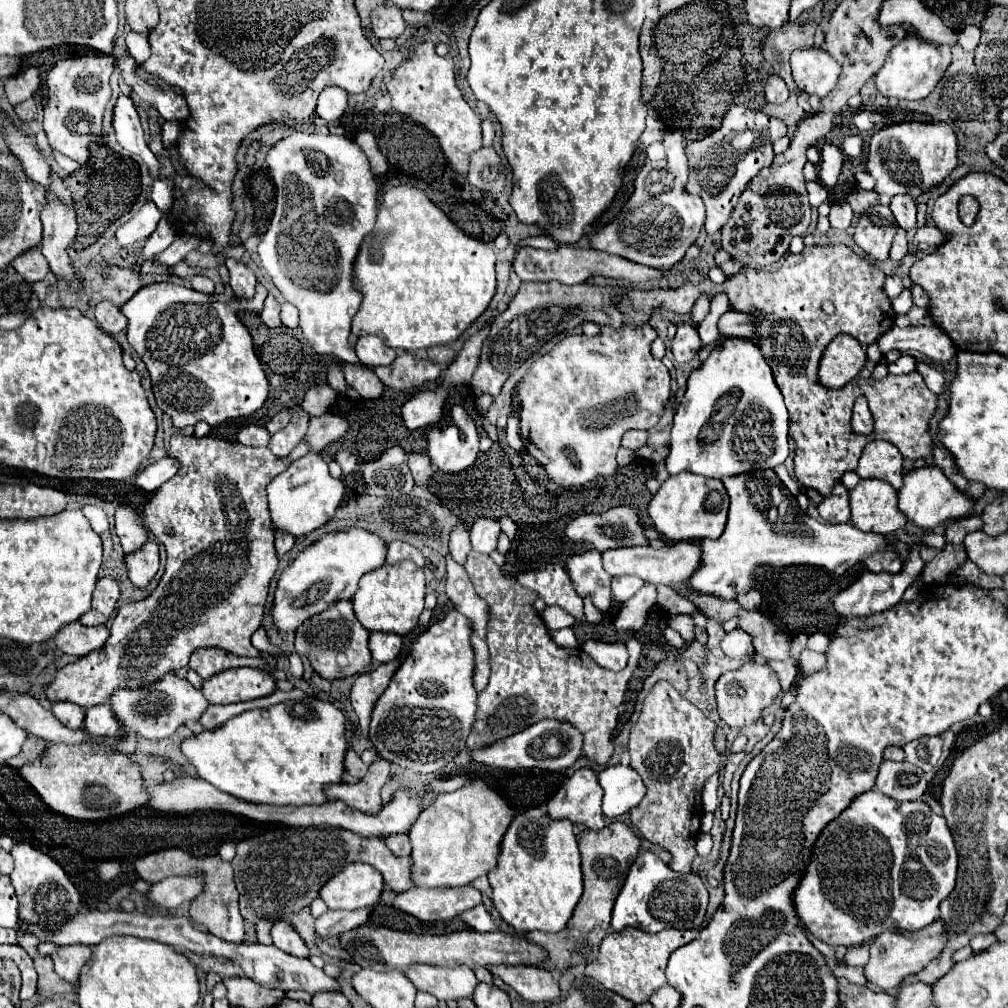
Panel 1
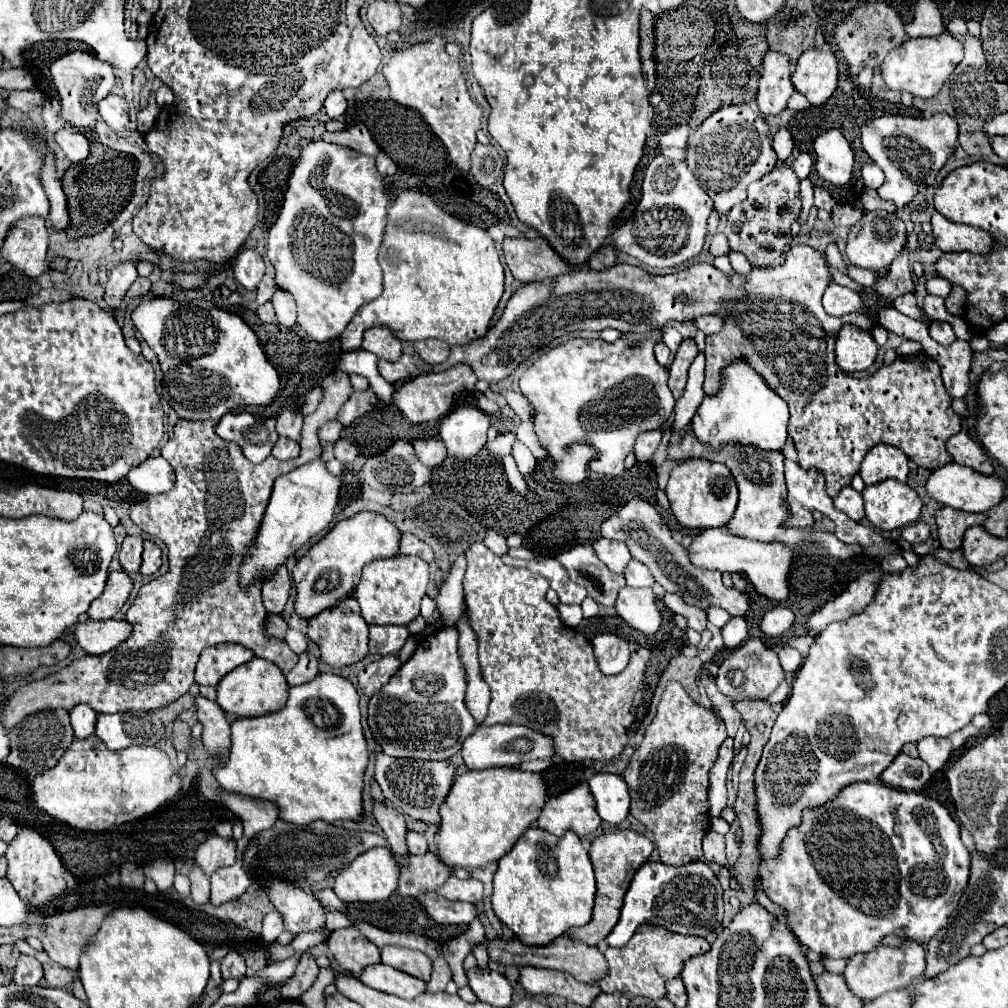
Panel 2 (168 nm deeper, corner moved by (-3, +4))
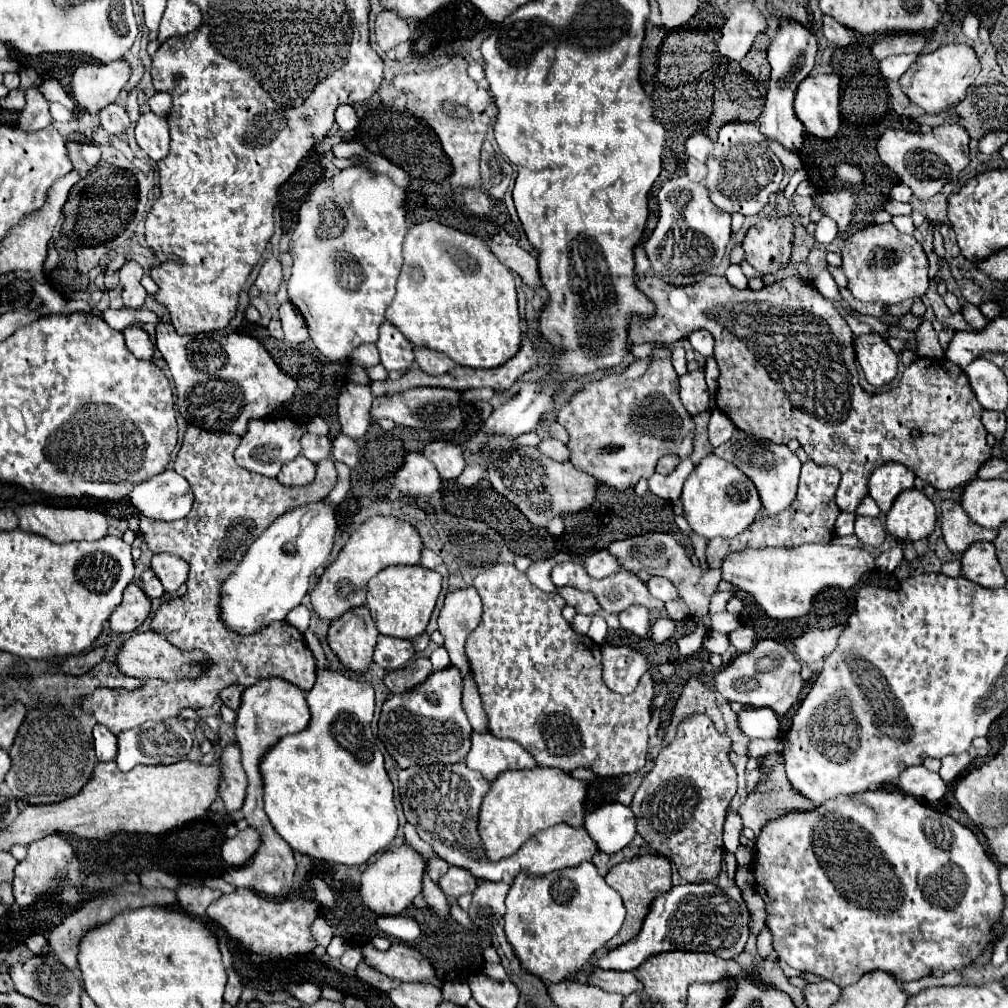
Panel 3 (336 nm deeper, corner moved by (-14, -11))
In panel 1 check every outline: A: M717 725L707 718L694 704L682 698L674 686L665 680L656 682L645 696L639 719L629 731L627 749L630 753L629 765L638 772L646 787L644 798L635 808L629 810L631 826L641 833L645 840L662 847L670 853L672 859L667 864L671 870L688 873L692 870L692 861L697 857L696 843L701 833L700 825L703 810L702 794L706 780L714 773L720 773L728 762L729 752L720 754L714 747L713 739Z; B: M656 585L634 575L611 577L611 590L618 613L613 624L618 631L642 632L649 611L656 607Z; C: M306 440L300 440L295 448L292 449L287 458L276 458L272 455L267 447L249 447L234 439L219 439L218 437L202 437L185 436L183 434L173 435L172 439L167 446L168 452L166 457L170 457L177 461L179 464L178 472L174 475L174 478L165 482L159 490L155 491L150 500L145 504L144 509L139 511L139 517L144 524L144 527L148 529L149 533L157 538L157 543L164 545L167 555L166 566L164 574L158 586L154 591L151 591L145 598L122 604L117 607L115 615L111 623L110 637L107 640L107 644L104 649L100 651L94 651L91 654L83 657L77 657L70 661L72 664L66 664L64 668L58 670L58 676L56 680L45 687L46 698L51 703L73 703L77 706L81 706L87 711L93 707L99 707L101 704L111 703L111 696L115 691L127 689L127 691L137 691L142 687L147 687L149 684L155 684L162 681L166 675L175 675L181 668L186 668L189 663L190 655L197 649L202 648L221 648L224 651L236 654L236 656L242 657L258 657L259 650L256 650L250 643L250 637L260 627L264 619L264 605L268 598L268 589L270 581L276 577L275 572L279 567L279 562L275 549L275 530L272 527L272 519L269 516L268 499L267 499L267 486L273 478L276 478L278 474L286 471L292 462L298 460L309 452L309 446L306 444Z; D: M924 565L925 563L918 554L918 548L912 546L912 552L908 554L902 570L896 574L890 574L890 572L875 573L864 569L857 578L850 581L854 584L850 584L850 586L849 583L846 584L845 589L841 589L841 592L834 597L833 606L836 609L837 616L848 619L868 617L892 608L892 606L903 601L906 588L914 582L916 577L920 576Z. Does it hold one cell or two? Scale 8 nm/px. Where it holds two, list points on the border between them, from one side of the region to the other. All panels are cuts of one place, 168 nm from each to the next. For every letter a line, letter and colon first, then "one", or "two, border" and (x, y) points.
A: one
B: two, border (645, 583), (631, 596), (618, 605)
C: one
D: one

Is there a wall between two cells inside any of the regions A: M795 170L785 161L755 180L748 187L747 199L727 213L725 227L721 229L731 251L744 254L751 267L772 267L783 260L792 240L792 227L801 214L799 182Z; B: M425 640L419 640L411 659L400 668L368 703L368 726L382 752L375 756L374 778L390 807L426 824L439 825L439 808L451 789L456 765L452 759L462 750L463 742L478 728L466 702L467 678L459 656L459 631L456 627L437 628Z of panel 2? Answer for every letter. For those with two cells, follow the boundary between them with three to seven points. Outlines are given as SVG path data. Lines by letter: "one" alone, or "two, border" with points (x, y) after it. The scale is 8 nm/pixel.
A: one
B: two, border (382, 752), (392, 757), (410, 757), (435, 761), (450, 760)

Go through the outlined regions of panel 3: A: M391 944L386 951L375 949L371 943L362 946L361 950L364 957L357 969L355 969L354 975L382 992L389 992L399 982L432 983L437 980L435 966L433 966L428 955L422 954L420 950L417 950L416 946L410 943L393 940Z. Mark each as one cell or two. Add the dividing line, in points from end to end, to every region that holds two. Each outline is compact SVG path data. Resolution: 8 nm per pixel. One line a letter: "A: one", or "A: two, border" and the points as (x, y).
A: two, border (362, 960), (379, 971), (396, 982)

